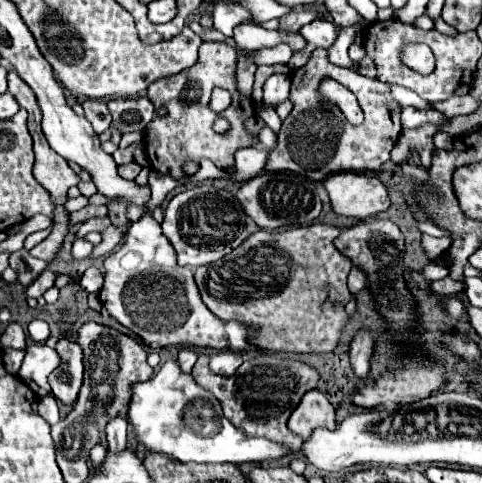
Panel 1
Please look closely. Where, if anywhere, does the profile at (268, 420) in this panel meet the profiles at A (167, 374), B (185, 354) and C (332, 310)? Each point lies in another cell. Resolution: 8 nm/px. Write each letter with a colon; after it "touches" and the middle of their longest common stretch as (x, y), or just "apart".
A: touches (233, 423)
B: touches (195, 362)
C: touches (277, 351)

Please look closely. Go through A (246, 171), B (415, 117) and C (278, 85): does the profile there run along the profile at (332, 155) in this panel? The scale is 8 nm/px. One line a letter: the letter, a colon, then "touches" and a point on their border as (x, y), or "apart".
A: touches (266, 161)
B: touches (400, 118)
C: touches (290, 83)

